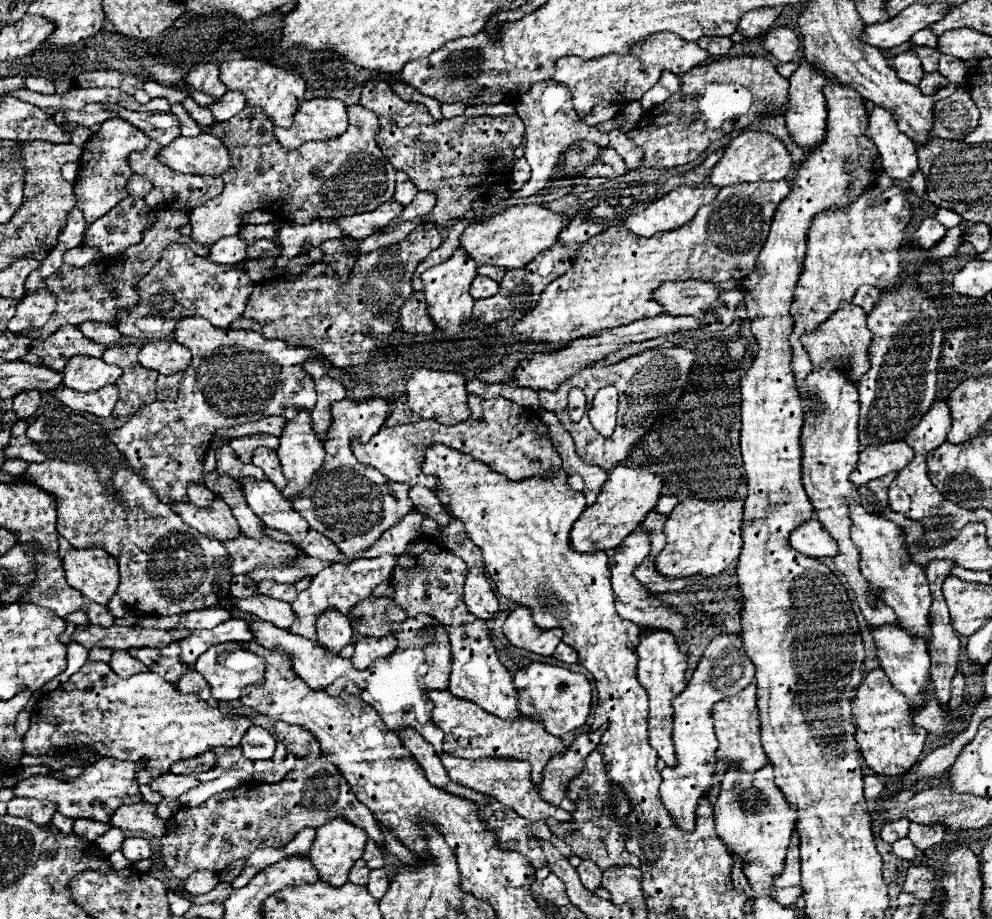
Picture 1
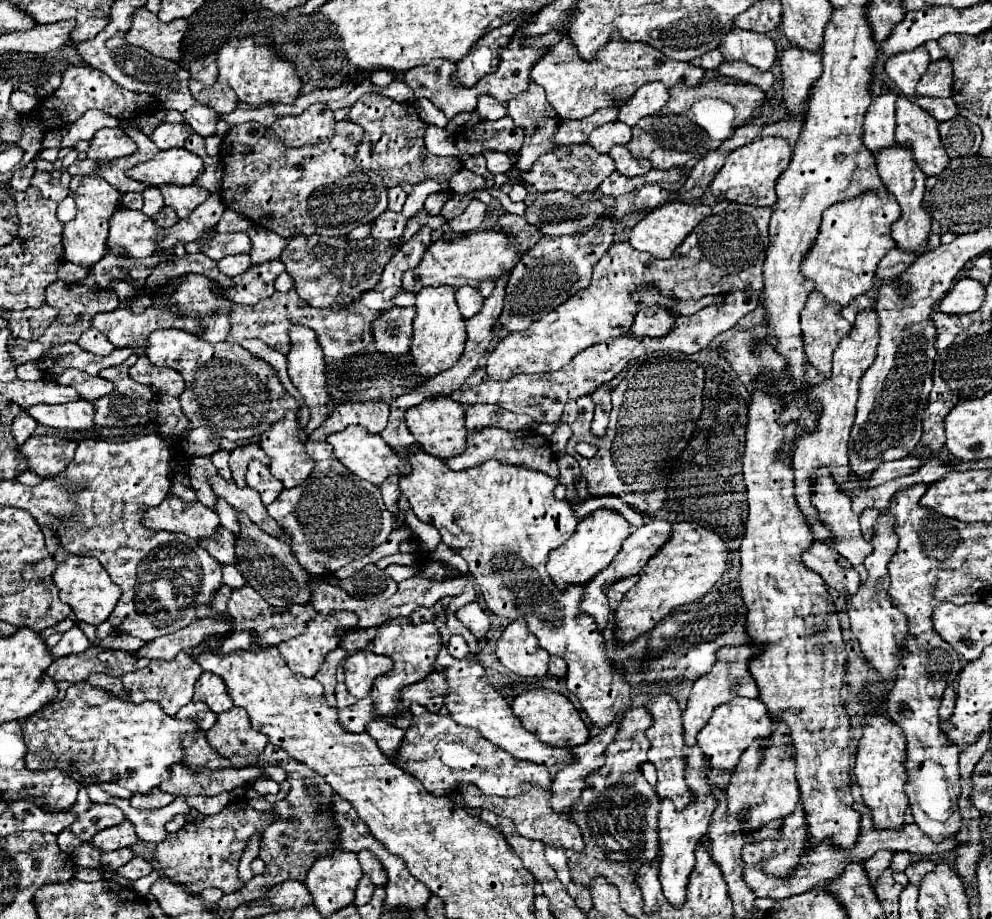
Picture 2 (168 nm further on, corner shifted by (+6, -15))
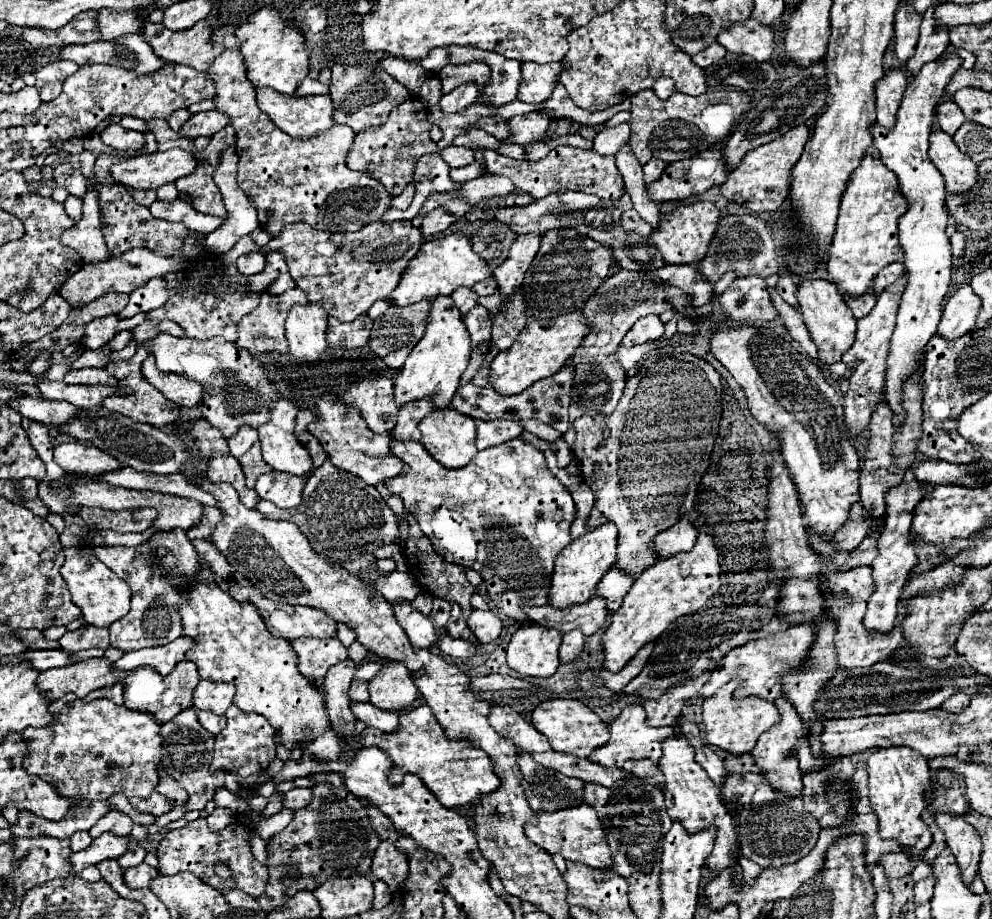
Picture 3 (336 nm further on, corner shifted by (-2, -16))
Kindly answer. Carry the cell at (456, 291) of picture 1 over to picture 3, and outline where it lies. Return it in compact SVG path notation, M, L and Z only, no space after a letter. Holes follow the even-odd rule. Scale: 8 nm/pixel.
M440 296L432 300L432 312L428 320L428 328L424 338L418 342L418 346L410 352L406 358L406 364L402 366L400 374L394 380L394 400L398 406L404 406L414 400L430 398L436 408L448 408L452 402L452 396L458 388L460 376L466 370L470 362L470 336L466 332L466 326L460 318L458 308L454 308L454 302L450 296Z

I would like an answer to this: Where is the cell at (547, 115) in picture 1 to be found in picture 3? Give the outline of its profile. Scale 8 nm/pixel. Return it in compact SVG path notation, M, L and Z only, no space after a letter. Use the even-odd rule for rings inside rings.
M524 62L522 82L518 86L518 100L530 104L542 104L544 100L550 98L560 72L562 72L560 62L550 62L550 64Z

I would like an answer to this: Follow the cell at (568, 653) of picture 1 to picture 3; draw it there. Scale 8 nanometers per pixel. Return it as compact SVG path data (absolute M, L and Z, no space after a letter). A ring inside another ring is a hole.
M572 630L568 634L564 634L562 638L562 646L560 646L560 660L562 662L572 662L580 656L584 646L584 634L580 630Z

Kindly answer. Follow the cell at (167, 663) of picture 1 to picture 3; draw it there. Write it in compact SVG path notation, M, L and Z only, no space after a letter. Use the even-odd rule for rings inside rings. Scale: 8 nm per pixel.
M188 660L178 662L168 676L162 676L160 672L156 672L152 668L138 668L124 678L124 706L130 710L148 712L154 716L154 720L158 724L164 724L166 720L172 720L178 712L192 706L192 692L194 692L194 686L198 684L198 680L200 680L200 676L198 676L194 664Z

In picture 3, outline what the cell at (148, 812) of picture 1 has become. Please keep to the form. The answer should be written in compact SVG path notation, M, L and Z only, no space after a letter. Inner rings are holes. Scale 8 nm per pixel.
M102 834L98 836L90 848L76 852L70 856L70 864L72 864L72 872L80 874L84 868L94 866L106 858L118 858L128 850L128 842L130 838L118 838L118 836L110 836L110 834Z

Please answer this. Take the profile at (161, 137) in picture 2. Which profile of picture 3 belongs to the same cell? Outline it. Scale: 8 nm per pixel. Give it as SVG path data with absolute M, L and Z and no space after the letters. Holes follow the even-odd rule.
M212 110L212 112L198 112L194 114L184 126L182 132L184 136L190 138L198 138L198 136L214 136L216 132L220 132L226 124L230 124L230 116Z

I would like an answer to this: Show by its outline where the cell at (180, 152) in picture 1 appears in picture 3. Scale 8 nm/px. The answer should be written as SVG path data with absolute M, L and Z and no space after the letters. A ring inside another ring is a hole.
M172 148L166 152L154 152L148 156L136 156L110 166L110 174L116 184L134 190L160 188L162 184L176 182L182 176L194 172L196 160L190 152Z

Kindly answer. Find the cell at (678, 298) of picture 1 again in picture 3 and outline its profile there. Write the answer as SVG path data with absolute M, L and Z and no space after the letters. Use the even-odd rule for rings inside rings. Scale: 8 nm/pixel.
M646 316L638 320L624 336L622 346L636 346L636 344L646 344L654 342L664 334L664 324L658 316Z

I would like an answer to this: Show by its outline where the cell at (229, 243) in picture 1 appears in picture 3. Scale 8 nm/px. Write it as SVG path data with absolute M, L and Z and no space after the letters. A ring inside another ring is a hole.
M244 254L236 260L238 272L244 276L252 276L252 274L262 272L264 264L266 264L266 256L262 256L262 254Z

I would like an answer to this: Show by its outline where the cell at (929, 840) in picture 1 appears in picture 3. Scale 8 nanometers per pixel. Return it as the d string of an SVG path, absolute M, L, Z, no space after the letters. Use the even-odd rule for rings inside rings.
M898 852L898 854L886 854L886 856L882 856L876 864L884 866L886 878L906 876L906 874L912 872L912 866L914 866L912 860L910 860L906 854L902 854L902 852Z

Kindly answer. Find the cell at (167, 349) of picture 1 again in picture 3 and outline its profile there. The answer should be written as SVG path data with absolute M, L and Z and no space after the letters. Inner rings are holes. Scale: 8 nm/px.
M152 354L144 360L142 372L144 372L146 380L150 380L150 384L154 384L168 400L172 400L180 406L196 406L202 400L202 386L198 382L178 376L178 374L158 372Z

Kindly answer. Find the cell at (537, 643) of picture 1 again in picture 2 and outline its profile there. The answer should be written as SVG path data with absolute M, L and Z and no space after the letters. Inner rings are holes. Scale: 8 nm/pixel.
M522 619L512 621L496 643L496 657L516 675L544 677L548 673L548 653L542 651L538 639L526 631Z

